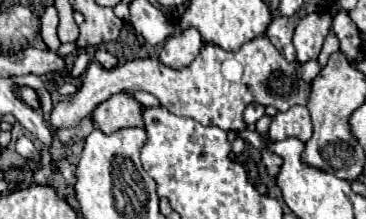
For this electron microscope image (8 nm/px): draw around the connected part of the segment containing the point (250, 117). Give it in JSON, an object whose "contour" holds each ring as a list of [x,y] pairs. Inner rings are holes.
{"contour":[[[250,103],[244,111],[244,121],[246,125],[254,125],[260,117],[264,117],[264,105],[258,105],[258,103]]]}

